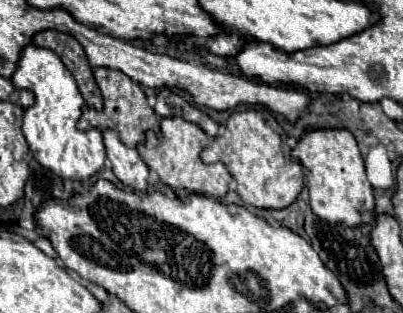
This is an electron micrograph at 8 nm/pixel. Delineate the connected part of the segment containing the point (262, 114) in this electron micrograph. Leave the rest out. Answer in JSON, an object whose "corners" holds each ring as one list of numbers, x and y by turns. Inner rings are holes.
{"corners":[[237,110,229,116,225,132,201,152,205,164,223,162,237,182,243,202,257,208,285,208,303,188,303,166,291,162,285,132,269,110]]}

